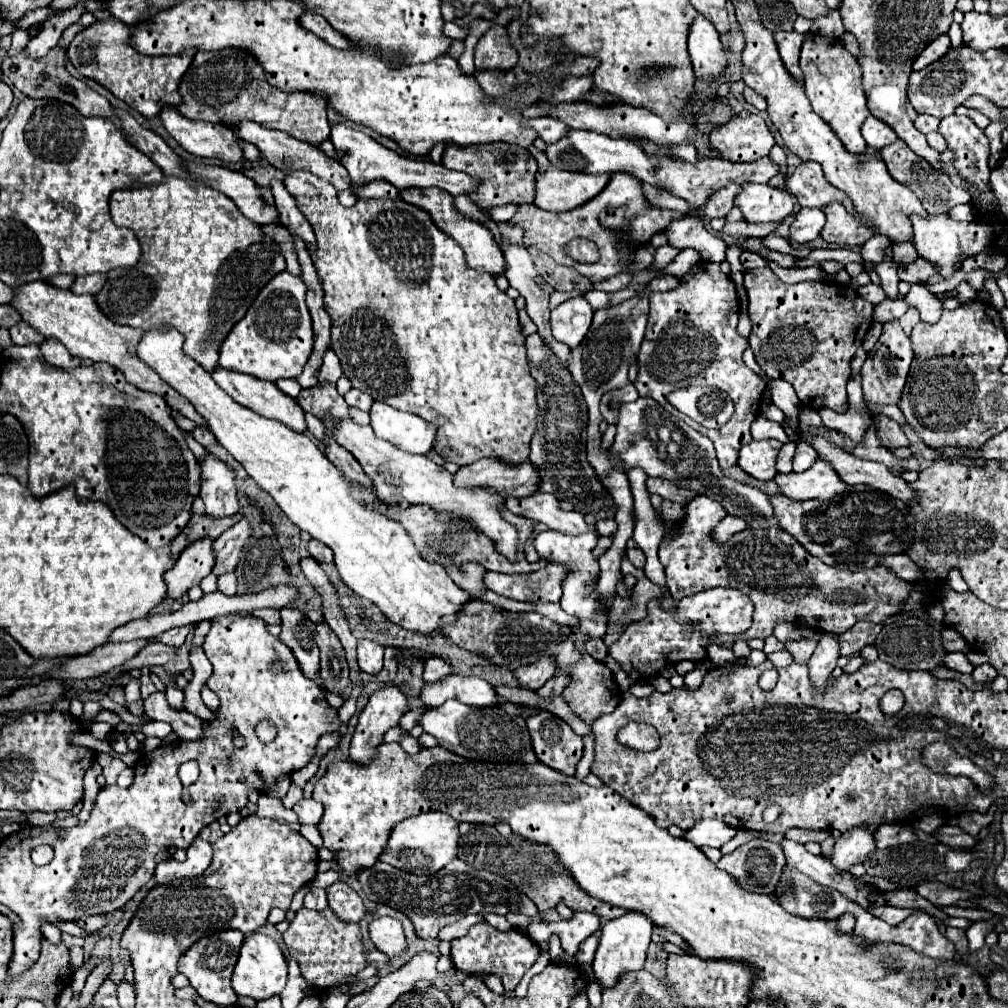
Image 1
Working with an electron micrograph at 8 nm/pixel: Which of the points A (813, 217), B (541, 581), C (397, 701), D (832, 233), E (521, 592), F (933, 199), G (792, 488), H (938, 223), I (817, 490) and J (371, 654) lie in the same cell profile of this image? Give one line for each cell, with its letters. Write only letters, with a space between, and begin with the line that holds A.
A
B E
C
D
F
G I
H
J

